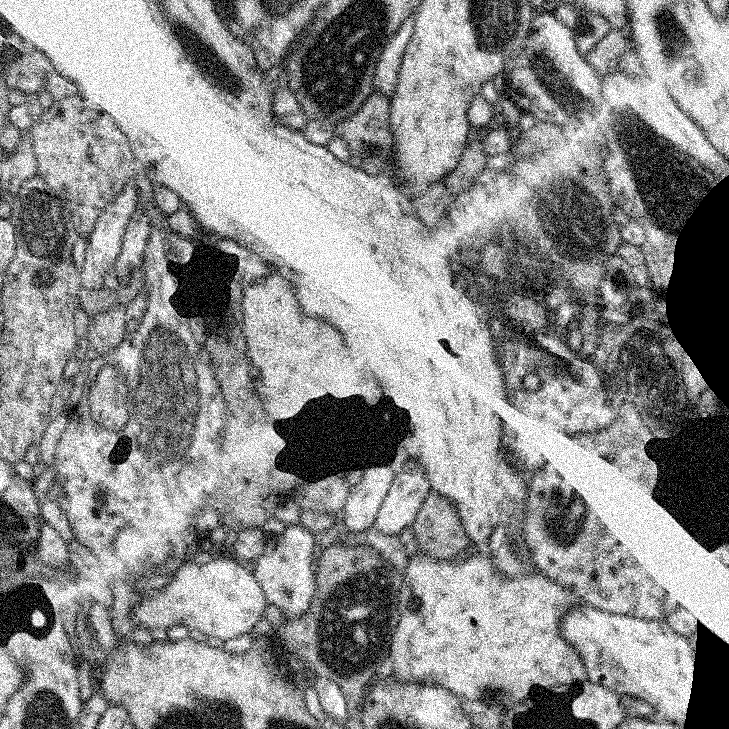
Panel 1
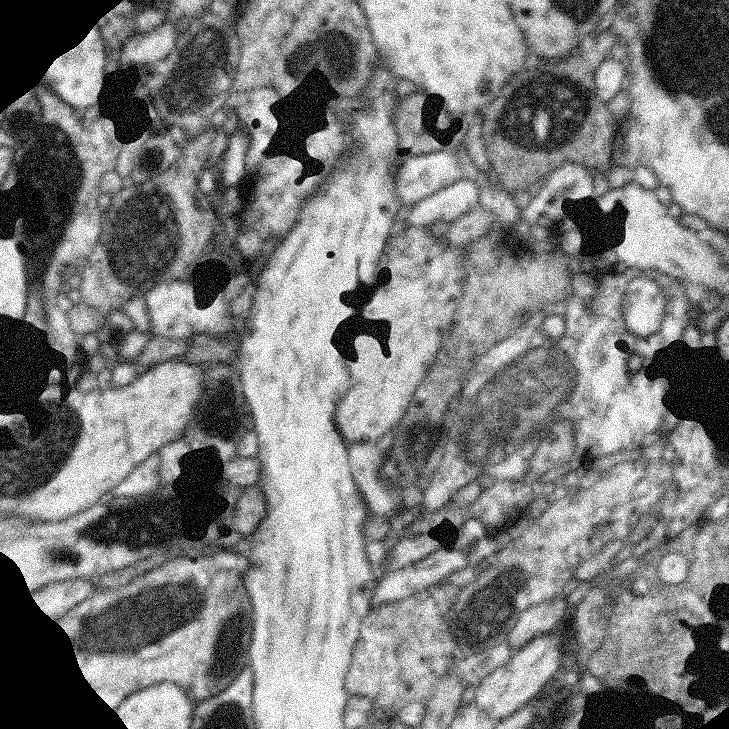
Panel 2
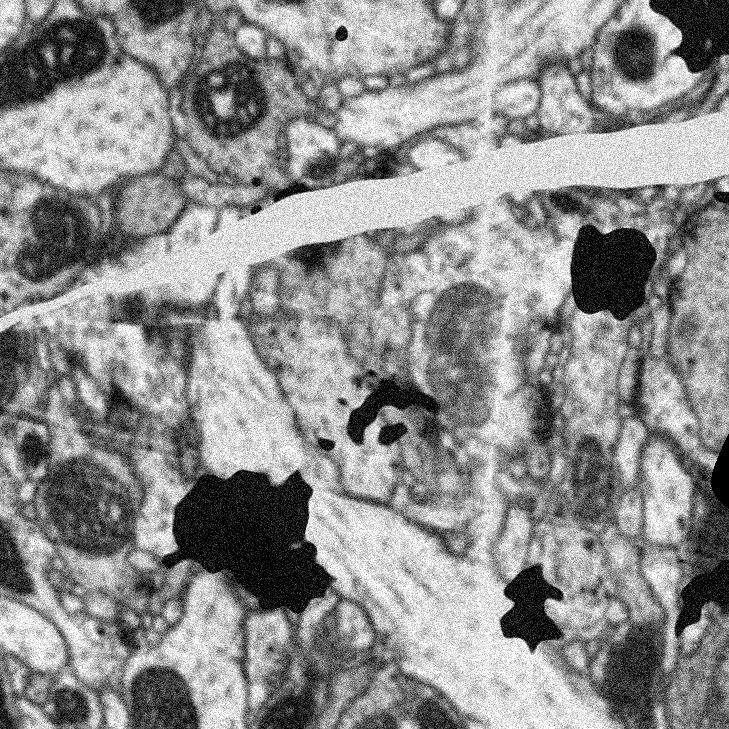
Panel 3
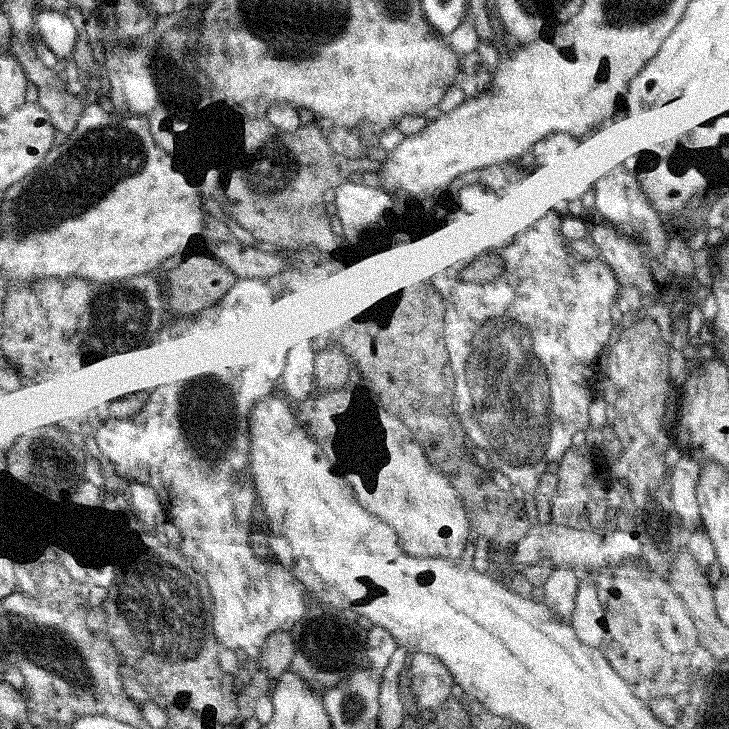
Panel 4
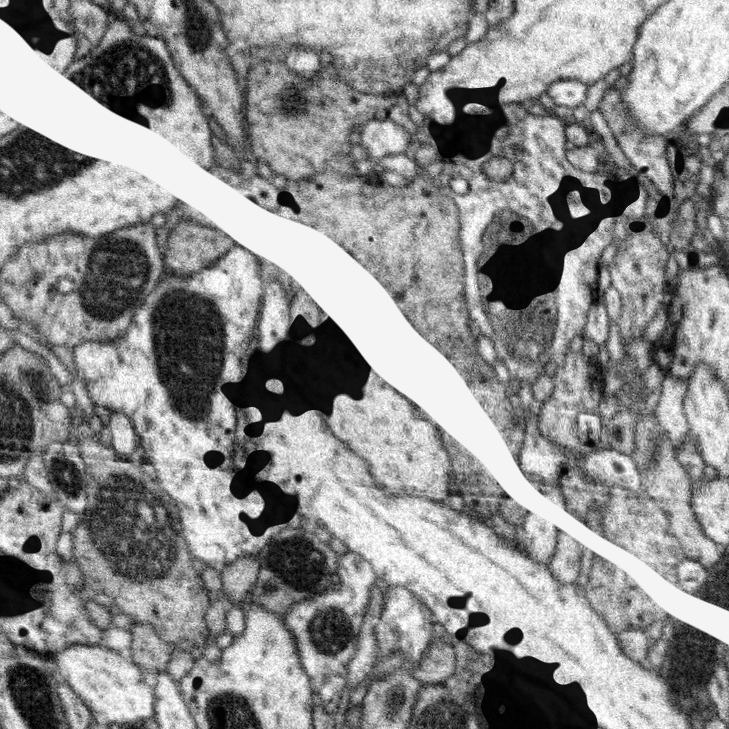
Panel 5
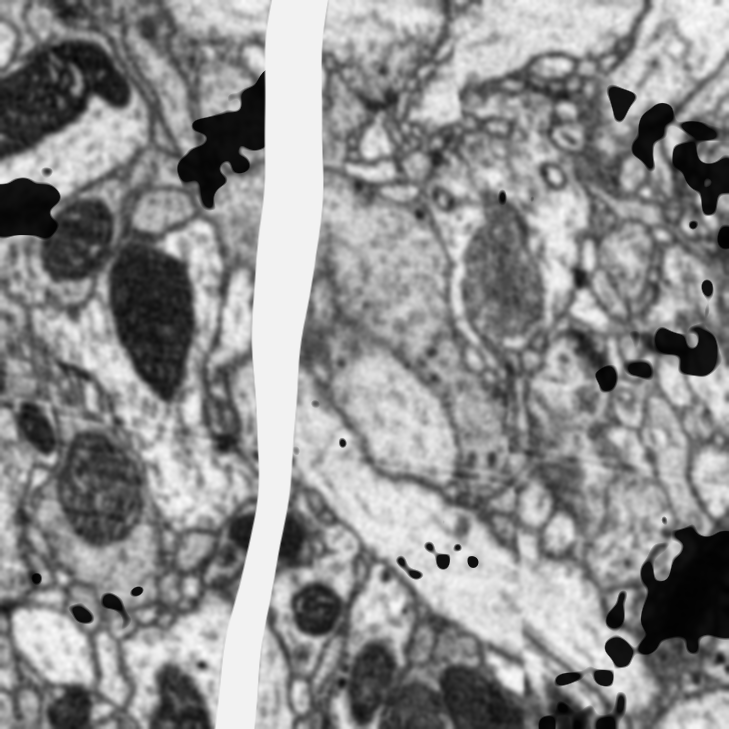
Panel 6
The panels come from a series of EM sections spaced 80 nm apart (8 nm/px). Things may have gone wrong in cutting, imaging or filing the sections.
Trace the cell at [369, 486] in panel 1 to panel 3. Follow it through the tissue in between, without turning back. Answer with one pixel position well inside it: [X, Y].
[234, 288]

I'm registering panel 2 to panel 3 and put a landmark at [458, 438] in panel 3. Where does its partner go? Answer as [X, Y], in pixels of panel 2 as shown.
[449, 460]

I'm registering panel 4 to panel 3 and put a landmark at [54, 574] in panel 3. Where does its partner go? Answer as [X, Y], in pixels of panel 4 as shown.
[138, 685]

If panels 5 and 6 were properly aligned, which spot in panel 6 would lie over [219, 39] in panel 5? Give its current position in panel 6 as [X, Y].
[172, 28]

